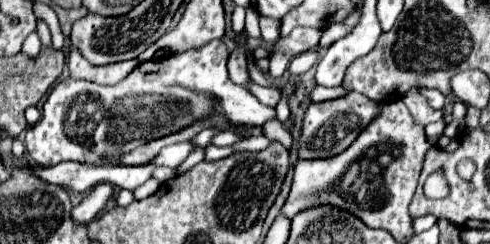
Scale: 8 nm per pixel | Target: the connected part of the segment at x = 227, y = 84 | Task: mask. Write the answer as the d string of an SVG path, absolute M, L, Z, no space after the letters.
M213 40L199 50L143 62L115 86L73 78L61 80L45 100L41 120L29 126L25 134L27 154L37 166L45 168L63 160L99 166L107 158L107 164L119 164L121 156L133 148L177 132L213 110L237 124L263 126L263 122L275 118L275 110L263 106L245 88L235 86L227 76L227 68L215 66L227 62L227 58L225 42Z

